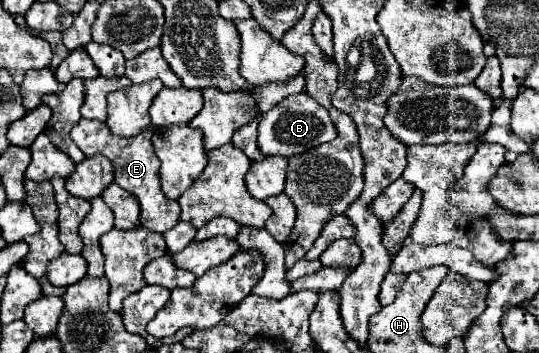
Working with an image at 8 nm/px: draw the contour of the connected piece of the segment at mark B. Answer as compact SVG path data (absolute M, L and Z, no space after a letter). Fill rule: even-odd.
M306 92L284 98L270 112L262 114L258 124L258 146L266 156L296 156L310 148L316 148L324 142L336 138L336 128L328 116L328 110L314 102Z

